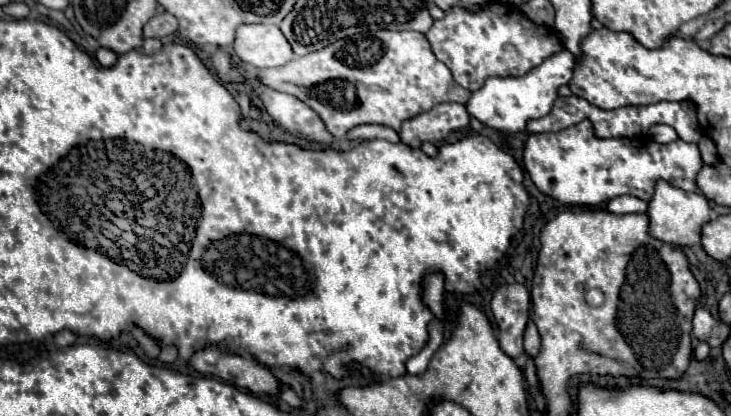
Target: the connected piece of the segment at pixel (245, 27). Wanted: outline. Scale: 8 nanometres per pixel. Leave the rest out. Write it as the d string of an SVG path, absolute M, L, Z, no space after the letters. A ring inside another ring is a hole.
M241 24L233 42L235 54L257 68L275 68L293 60L293 48L277 26Z

